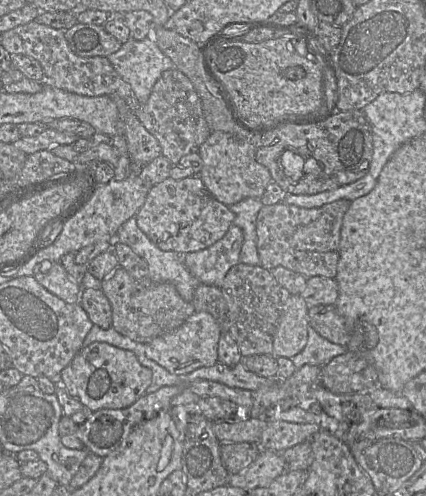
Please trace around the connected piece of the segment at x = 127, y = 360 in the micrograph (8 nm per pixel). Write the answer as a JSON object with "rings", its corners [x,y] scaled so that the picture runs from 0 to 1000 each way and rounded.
{"rings":[[[221,690],[204,700],[195,700],[167,732],[146,746],[143,756],[143,776],[160,794],[218,831],[237,825],[298,823],[338,798],[357,772],[357,748],[336,738],[312,710],[244,690]]]}

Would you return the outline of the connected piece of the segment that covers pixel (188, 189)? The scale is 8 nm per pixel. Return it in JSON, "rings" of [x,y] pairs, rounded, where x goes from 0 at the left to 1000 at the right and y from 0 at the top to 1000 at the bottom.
{"rings":[[[453,355],[427,363],[394,357],[352,377],[317,440],[326,462],[378,504],[451,510],[521,482],[547,452],[552,431],[491,389],[467,355]]]}

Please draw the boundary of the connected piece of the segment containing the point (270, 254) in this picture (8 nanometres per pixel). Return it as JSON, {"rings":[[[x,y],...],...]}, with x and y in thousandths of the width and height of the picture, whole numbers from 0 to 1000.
{"rings":[[[793,403],[749,419],[707,419],[667,409],[617,413],[601,448],[610,536],[631,546],[660,536],[721,563],[739,556],[786,563],[800,458],[822,411],[819,403]]]}

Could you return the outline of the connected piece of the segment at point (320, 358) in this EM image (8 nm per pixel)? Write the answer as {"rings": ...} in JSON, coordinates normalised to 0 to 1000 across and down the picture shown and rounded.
{"rings":[[[723,653],[723,683],[716,702],[695,718],[683,722],[692,742],[700,746],[714,736],[742,736],[758,740],[779,724],[815,710],[812,698],[784,694],[751,677]]]}

